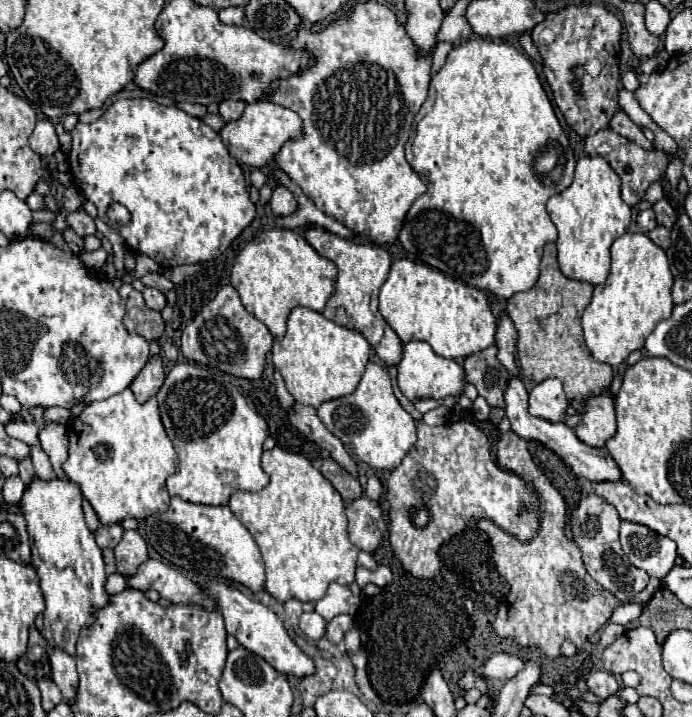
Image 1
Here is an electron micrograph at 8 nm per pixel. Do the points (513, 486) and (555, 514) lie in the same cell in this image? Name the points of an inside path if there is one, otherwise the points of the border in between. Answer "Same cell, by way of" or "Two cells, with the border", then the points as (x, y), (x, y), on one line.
Two cells, with the border (525, 542), (533, 539), (539, 532), (542, 511), (538, 493), (523, 477), (519, 477), (512, 471), (500, 468), (495, 462), (494, 453)

